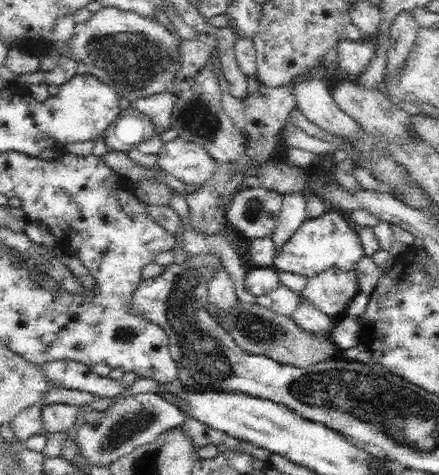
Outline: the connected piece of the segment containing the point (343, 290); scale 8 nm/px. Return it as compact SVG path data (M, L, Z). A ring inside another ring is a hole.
M331 265L311 276L303 292L321 311L337 319L345 314L347 306L359 290L355 268Z

